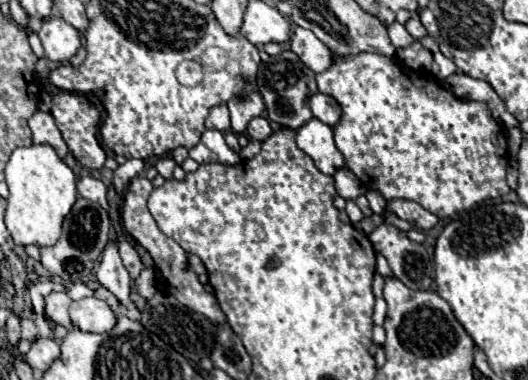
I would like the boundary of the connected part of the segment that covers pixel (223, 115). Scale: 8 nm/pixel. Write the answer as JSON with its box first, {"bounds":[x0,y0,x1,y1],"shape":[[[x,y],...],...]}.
{"bounds":[206,104,230,132],"shape":[[[220,104],[220,106],[210,110],[210,114],[206,118],[206,128],[214,128],[214,130],[220,130],[220,132],[230,130],[230,116],[228,116],[226,104]]]}

